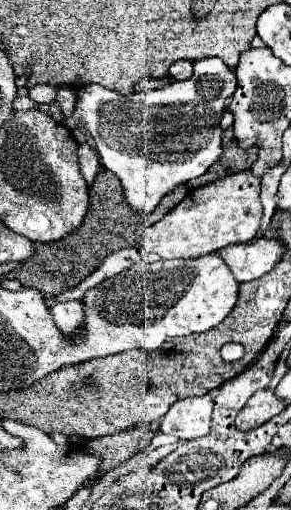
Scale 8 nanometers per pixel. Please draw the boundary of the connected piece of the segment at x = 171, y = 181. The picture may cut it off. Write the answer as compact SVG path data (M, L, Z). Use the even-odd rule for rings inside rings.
M200 59L194 63L194 75L190 79L174 81L172 85L166 85L156 91L138 91L122 95L102 85L86 85L78 91L76 109L74 115L68 119L68 125L78 127L78 121L86 123L86 129L94 139L94 147L102 159L102 165L122 181L128 205L142 213L152 213L152 209L160 203L166 193L170 193L178 185L200 177L208 171L210 165L220 159L224 133L220 127L220 119L234 89L234 71L222 59Z

